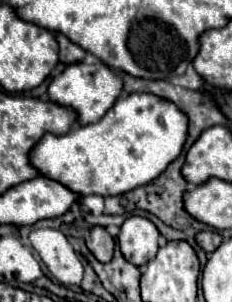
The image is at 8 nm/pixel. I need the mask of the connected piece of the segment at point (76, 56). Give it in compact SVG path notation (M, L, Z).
M57 35L57 43L59 43L59 61L65 65L73 65L73 63L81 63L85 59L85 51L71 43L65 35Z

